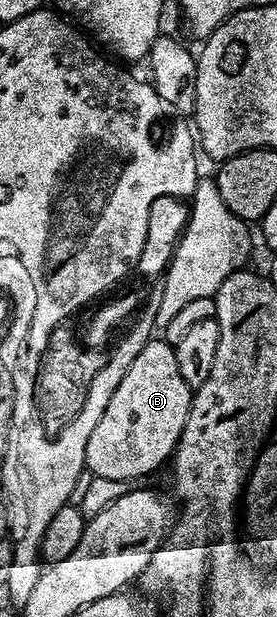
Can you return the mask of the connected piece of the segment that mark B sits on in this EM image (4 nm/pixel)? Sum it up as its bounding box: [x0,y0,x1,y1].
[86,339,192,481]

